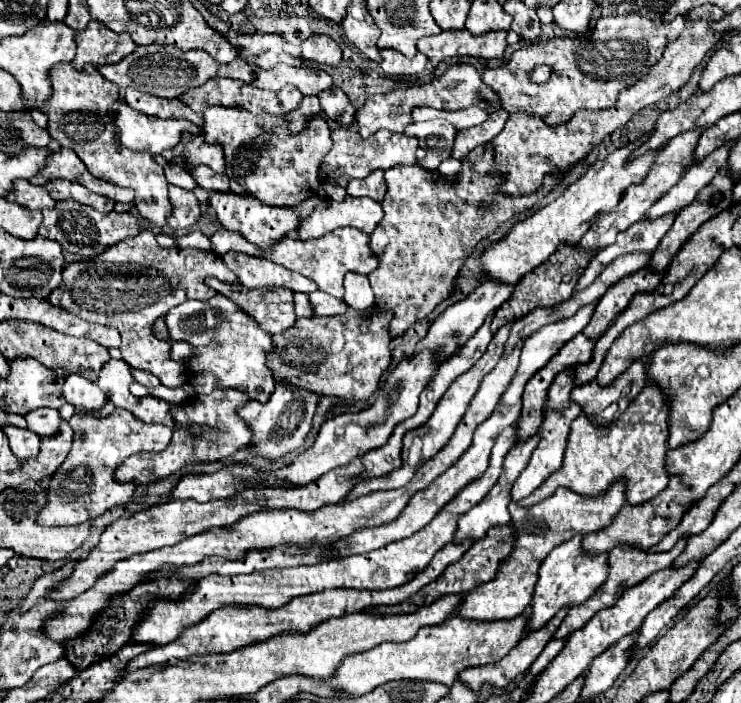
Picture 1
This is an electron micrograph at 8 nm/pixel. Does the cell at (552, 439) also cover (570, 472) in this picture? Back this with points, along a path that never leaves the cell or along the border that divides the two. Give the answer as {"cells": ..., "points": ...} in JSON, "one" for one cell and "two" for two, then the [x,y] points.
{"cells":"two","points":[[535,490],[544,483],[544,480],[550,477],[550,474],[557,472],[563,466],[563,457],[571,423],[580,414],[583,414]]}

